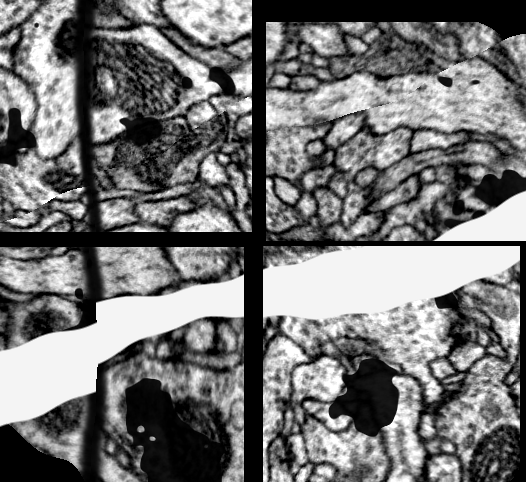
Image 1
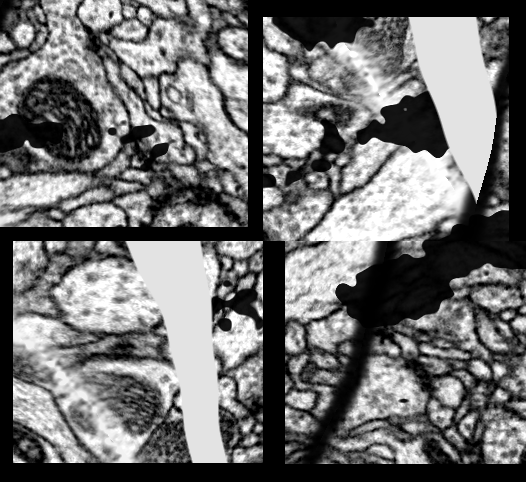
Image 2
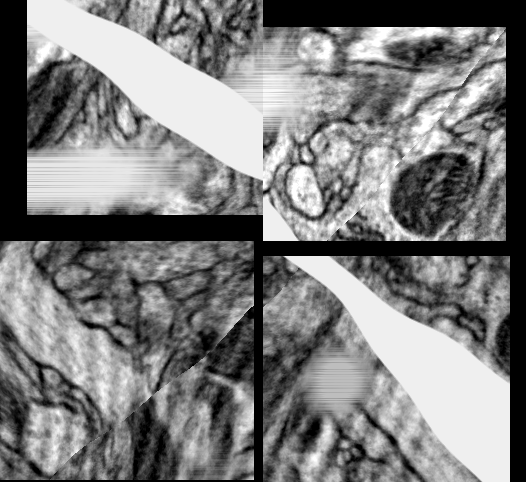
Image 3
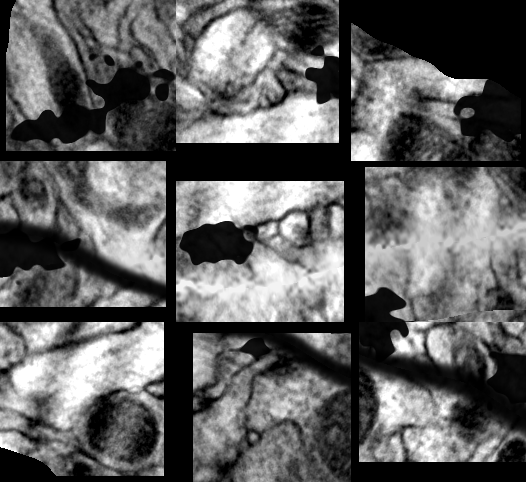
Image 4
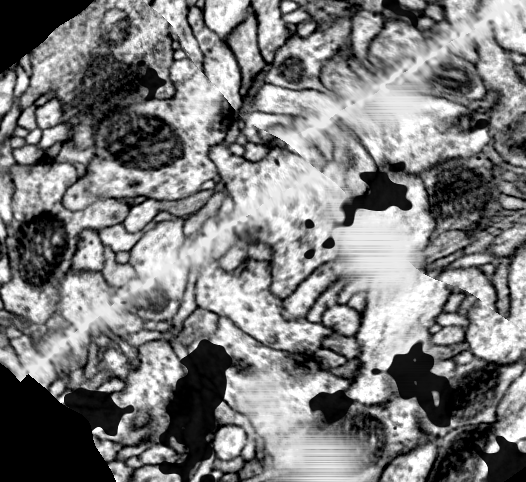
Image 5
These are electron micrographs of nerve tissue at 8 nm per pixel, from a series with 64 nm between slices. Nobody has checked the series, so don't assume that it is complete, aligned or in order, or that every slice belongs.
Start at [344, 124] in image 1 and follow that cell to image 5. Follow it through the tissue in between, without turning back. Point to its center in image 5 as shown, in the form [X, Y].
[341, 319]

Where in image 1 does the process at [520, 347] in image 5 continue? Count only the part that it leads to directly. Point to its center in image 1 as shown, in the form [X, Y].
[212, 6]

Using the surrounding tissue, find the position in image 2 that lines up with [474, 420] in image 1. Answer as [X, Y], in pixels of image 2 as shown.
[504, 450]

